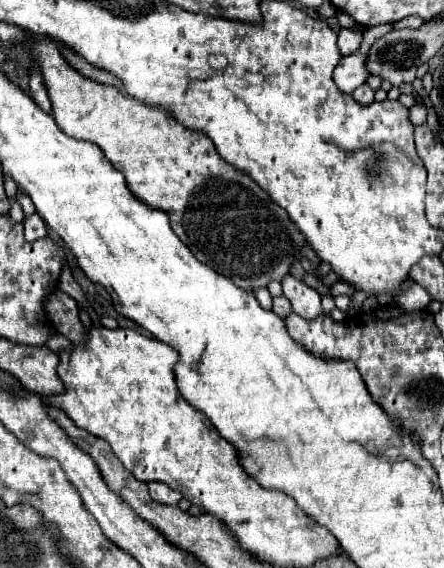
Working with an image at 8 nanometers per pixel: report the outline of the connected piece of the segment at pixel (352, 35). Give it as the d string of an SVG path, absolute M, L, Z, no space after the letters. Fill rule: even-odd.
M342 29L338 33L338 49L342 55L352 55L354 51L360 49L362 43L362 33L354 29Z

